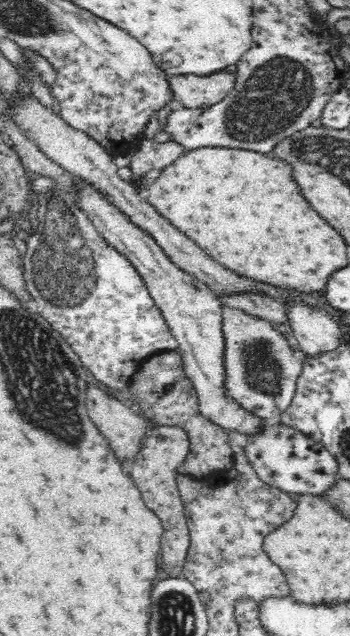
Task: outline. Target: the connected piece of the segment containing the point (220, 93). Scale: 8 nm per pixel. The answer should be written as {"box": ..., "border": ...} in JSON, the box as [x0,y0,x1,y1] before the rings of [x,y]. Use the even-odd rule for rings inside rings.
{"box":[168,71,236,108],"border":[[[225,71],[199,76],[192,72],[168,76],[173,105],[204,108],[220,102],[233,90],[236,75]]]}

